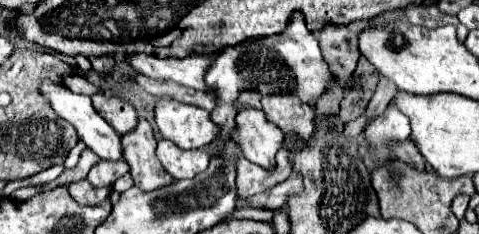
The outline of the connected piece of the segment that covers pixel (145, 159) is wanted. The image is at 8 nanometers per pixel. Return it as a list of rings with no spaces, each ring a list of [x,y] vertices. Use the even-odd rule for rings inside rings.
[[[139,120],[137,128],[123,136],[123,154],[127,164],[131,166],[131,176],[135,186],[143,192],[159,190],[173,182],[167,170],[161,166],[159,158],[155,156],[157,140],[153,136],[153,128],[147,120]]]

